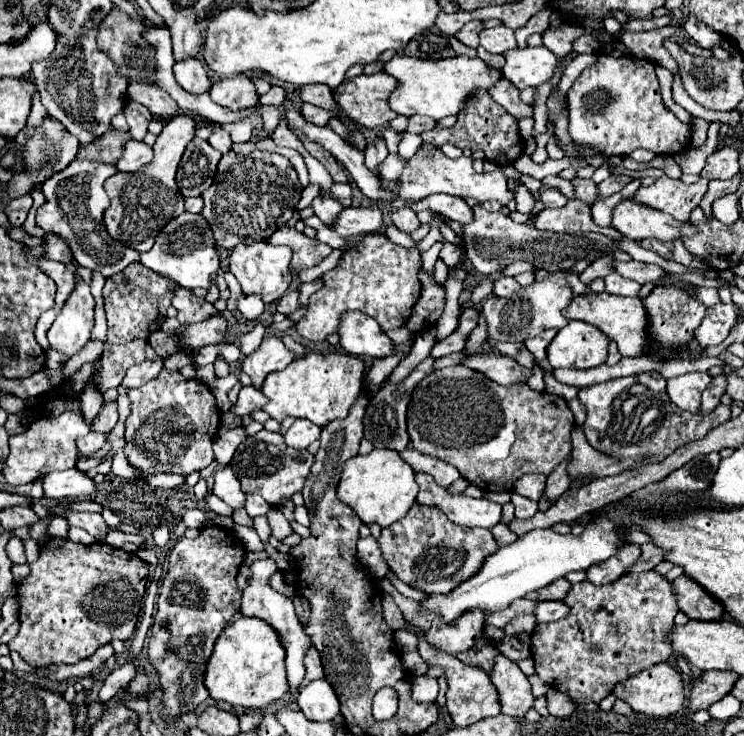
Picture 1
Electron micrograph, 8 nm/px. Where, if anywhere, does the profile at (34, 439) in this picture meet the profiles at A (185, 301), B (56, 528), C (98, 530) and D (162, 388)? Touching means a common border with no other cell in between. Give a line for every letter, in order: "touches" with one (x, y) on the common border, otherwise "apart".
A: apart
B: apart
C: apart
D: apart

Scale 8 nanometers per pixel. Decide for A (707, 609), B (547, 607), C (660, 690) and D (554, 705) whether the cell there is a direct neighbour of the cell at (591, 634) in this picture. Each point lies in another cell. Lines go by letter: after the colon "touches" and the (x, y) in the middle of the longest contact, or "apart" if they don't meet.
A: touches (676, 596)
B: touches (559, 619)
C: touches (636, 674)
D: touches (565, 694)

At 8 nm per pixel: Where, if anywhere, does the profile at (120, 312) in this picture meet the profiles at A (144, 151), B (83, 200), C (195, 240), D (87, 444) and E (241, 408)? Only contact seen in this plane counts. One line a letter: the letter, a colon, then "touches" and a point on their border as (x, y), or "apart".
A: apart
B: touches (123, 269)
C: touches (158, 272)
D: apart
E: apart

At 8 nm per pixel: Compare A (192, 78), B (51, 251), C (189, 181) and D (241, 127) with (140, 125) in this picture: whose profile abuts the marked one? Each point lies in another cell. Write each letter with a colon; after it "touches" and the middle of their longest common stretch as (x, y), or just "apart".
A: apart
B: apart
C: apart
D: apart

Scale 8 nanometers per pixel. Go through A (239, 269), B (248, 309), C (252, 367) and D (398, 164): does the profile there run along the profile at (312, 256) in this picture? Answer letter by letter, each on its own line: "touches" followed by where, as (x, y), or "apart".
A: touches (291, 253)
B: apart
C: apart
D: apart

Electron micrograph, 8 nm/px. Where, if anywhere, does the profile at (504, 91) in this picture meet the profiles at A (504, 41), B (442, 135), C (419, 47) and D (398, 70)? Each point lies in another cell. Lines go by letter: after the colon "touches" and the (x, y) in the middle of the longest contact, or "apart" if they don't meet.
A: apart
B: touches (502, 106)
C: apart
D: touches (496, 84)

